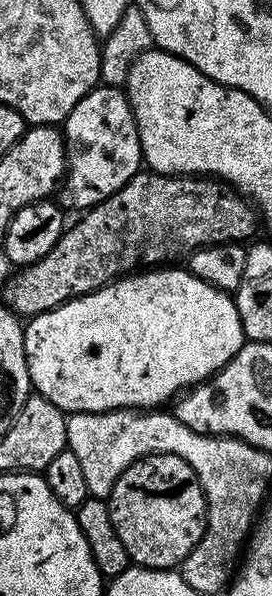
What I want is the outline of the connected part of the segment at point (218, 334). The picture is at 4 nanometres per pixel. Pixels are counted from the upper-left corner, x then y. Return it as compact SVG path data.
M154 267L149 271L138 271L133 275L119 277L118 280L110 282L110 284L104 286L102 289L96 290L94 293L89 293L83 297L77 297L68 303L64 303L60 307L56 307L52 311L29 318L24 325L24 351L26 352L26 362L28 363L28 375L30 376L31 386L36 390L37 396L46 397L52 403L56 403L56 407L60 407L63 413L67 415L72 413L107 413L113 409L132 409L135 411L157 410L159 407L165 406L162 404L164 404L166 400L169 402L171 399L177 398L183 391L193 386L200 385L210 377L213 377L215 373L219 373L219 371L234 358L236 351L240 351L242 344L244 344L244 334L242 332L242 324L240 323L240 315L238 314L235 298L231 296L229 292L212 287L208 283L204 283L199 277L195 277L193 273L182 267Z

